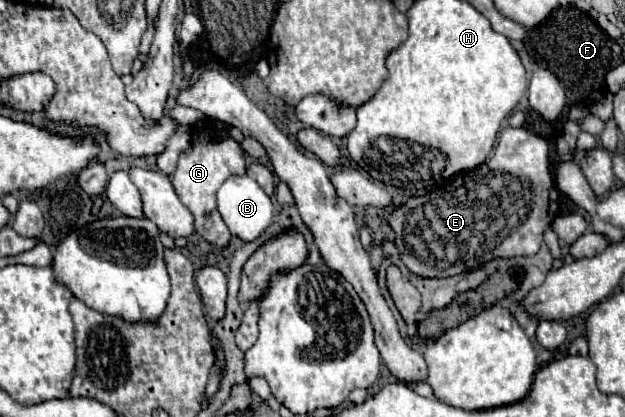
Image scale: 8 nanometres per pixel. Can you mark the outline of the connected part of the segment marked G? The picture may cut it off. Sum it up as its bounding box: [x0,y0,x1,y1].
[172,125,246,247]

